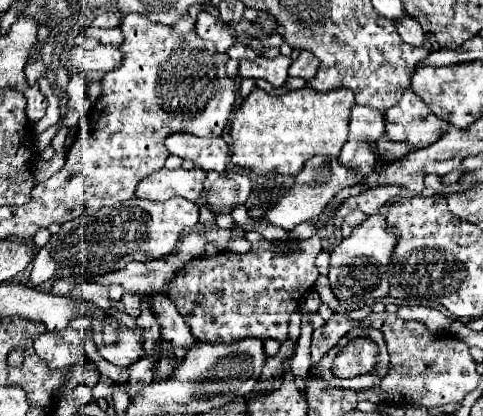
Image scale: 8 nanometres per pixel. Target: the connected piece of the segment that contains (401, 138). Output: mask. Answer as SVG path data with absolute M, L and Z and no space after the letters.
M412 90L404 96L392 110L386 112L386 134L392 142L406 142L418 148L426 148L448 132L446 122L432 118L432 112Z

